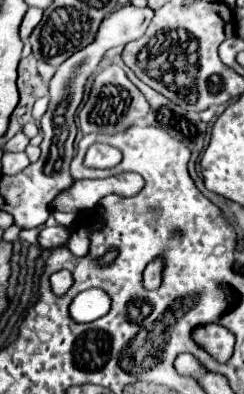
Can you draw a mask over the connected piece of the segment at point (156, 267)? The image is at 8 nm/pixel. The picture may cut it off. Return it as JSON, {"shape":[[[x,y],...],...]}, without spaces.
{"shape":[[[156,258],[152,264],[146,266],[144,274],[142,274],[142,284],[146,290],[154,290],[160,286],[160,274],[162,274],[162,260]]]}

